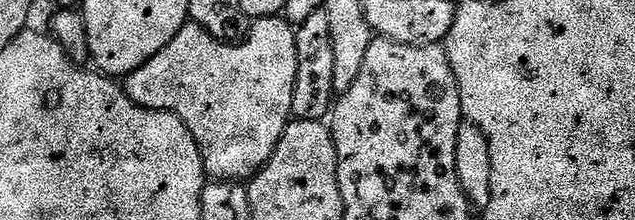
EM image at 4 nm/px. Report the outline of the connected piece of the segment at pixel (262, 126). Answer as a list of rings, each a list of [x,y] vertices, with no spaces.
[[[281,16],[256,19],[247,37],[236,44],[218,42],[203,28],[187,24],[167,48],[151,56],[151,60],[135,68],[135,72],[124,75],[123,89],[135,104],[148,110],[165,110],[183,120],[199,148],[210,179],[241,184],[269,163],[291,121],[295,72],[299,68],[296,35],[296,29]]]

